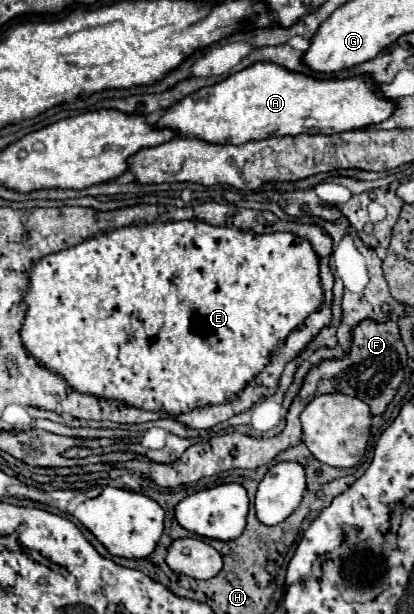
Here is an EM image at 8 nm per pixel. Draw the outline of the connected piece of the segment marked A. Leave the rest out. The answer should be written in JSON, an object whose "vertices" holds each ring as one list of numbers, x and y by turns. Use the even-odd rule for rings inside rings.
{"vertices":[[256,62,236,74,230,74,218,84,200,88,176,104,172,104,154,128,170,128,182,138,200,138,210,144,246,144,250,140,264,140,270,136,298,136,298,134,336,134,378,124,390,116,390,100,374,96,374,82,370,76,356,76,346,80,316,80,312,76,290,72,270,62]]}

